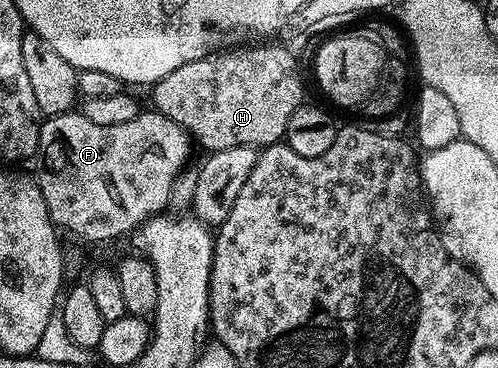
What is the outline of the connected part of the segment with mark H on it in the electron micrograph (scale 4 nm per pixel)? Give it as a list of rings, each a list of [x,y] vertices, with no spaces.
[[[242,45],[237,49],[223,49],[212,55],[205,55],[196,61],[172,69],[152,85],[150,95],[153,110],[164,117],[176,121],[195,144],[203,147],[203,152],[227,151],[237,147],[261,149],[277,143],[286,134],[288,117],[303,106],[302,79],[298,76],[298,63],[286,47],[266,47],[270,45]]]

